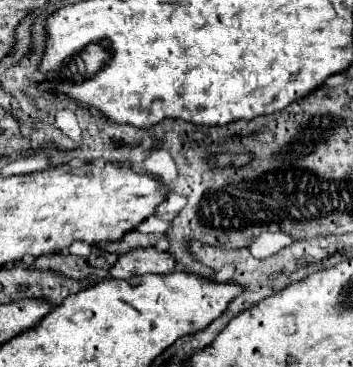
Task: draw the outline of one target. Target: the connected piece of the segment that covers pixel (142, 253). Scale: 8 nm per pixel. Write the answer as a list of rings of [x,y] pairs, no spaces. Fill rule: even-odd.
[[[138,247],[118,257],[110,267],[110,277],[128,279],[146,273],[172,273],[176,267],[174,257],[166,251],[156,251],[154,247]]]

